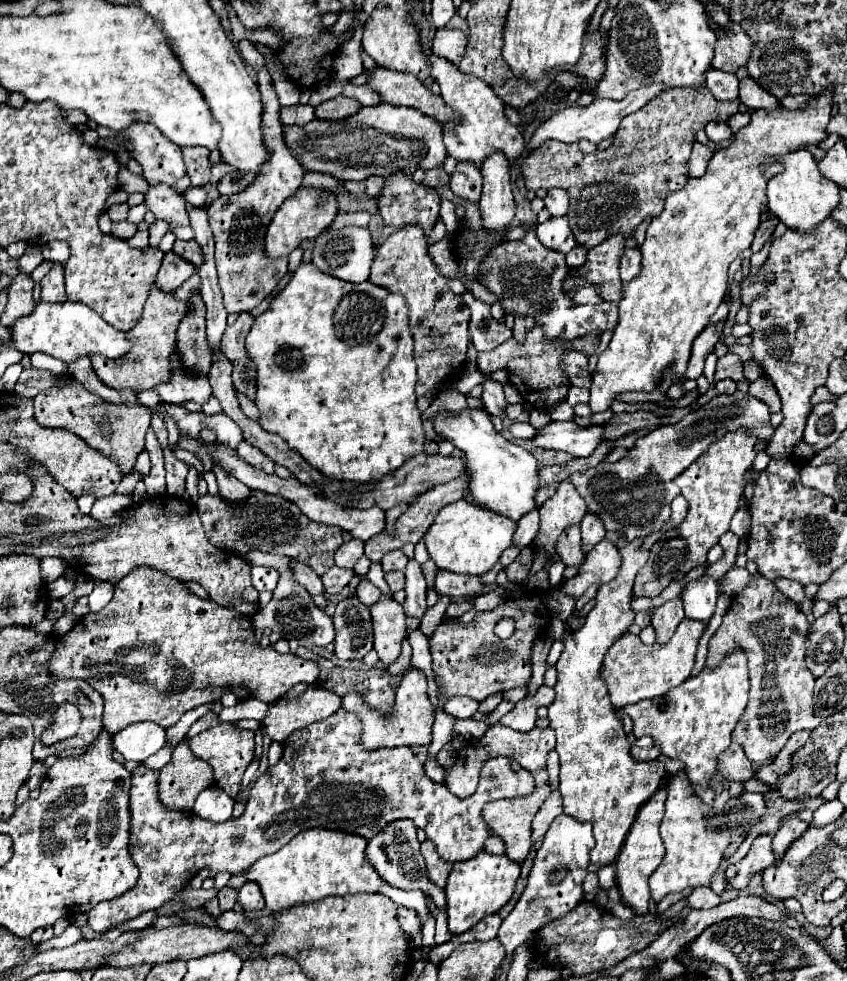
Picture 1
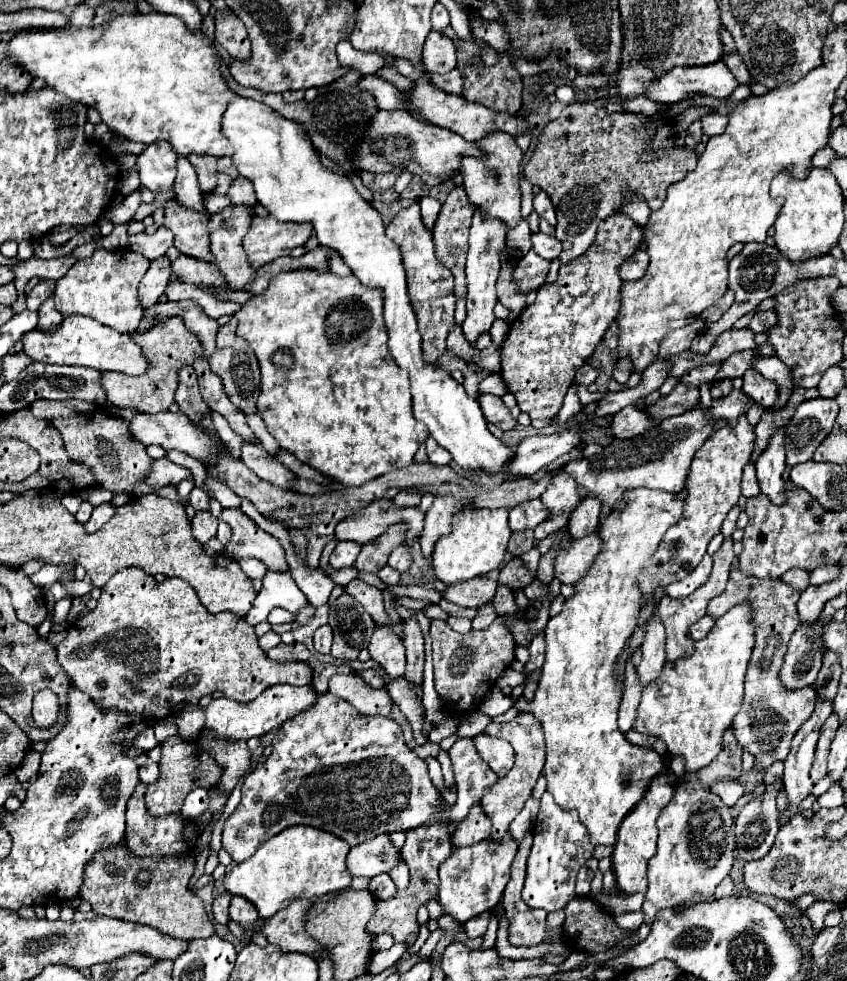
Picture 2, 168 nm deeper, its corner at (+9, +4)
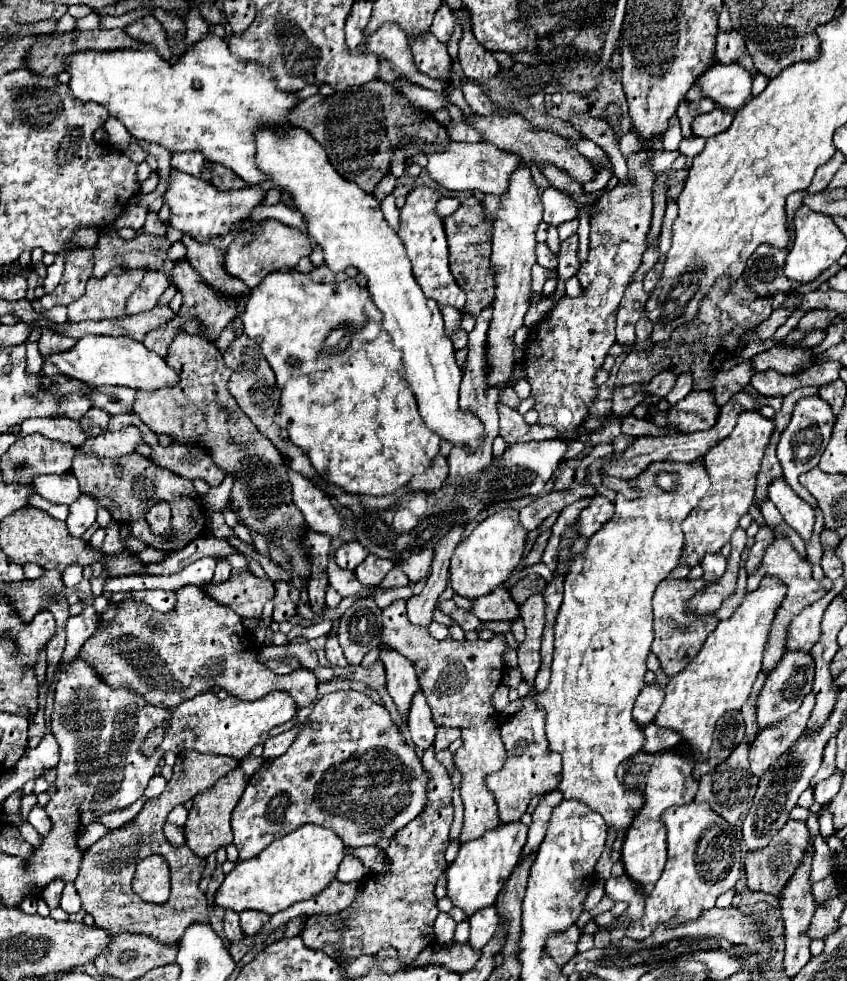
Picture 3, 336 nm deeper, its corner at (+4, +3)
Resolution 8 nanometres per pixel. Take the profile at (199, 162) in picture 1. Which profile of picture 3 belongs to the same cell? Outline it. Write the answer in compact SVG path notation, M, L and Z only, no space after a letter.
M219 164L211 166L211 184L221 188L221 190L239 190L239 188L245 188L245 182L235 172L231 172L229 168L219 166Z

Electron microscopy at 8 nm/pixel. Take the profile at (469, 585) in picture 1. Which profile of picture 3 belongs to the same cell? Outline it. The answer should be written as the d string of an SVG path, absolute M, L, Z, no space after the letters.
M501 584L493 592L475 598L471 602L471 612L479 620L515 620L519 616L519 606L511 598L509 590Z

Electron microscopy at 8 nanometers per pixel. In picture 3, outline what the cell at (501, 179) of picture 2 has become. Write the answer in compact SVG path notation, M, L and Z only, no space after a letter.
M519 164L515 172L509 178L509 188L503 194L485 194L483 202L483 214L487 224L491 226L491 268L495 270L497 288L495 288L495 300L493 300L493 322L491 322L491 382L495 382L499 388L505 386L505 382L513 374L513 334L517 328L523 326L523 318L529 310L529 298L531 298L531 266L535 264L535 232L541 222L543 206L537 194L537 186L533 182L533 176L529 172L529 166Z

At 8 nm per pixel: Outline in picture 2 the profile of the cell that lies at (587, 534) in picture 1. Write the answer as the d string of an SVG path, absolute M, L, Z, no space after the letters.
M586 497L570 515L568 531L574 539L580 539L588 533L594 533L598 529L598 515L600 515L600 503L598 499Z

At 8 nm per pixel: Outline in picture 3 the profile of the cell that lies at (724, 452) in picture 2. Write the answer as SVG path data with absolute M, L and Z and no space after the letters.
M745 410L739 414L737 426L733 428L733 432L705 454L703 460L705 460L705 470L711 478L711 488L701 498L697 508L693 508L683 522L685 546L679 558L681 564L687 564L689 568L693 568L703 560L707 552L719 552L729 542L733 530L739 524L739 518L753 504L755 476L759 472L761 458L763 458L765 446L769 444L773 428L775 428L773 420L763 418L755 410Z

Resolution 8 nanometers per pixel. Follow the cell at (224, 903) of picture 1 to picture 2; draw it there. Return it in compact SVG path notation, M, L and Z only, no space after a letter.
M222 893L214 899L214 905L212 905L212 915L214 915L214 921L220 923L220 925L228 925L230 917L228 917L228 907L230 907L230 899L232 895L228 893Z

